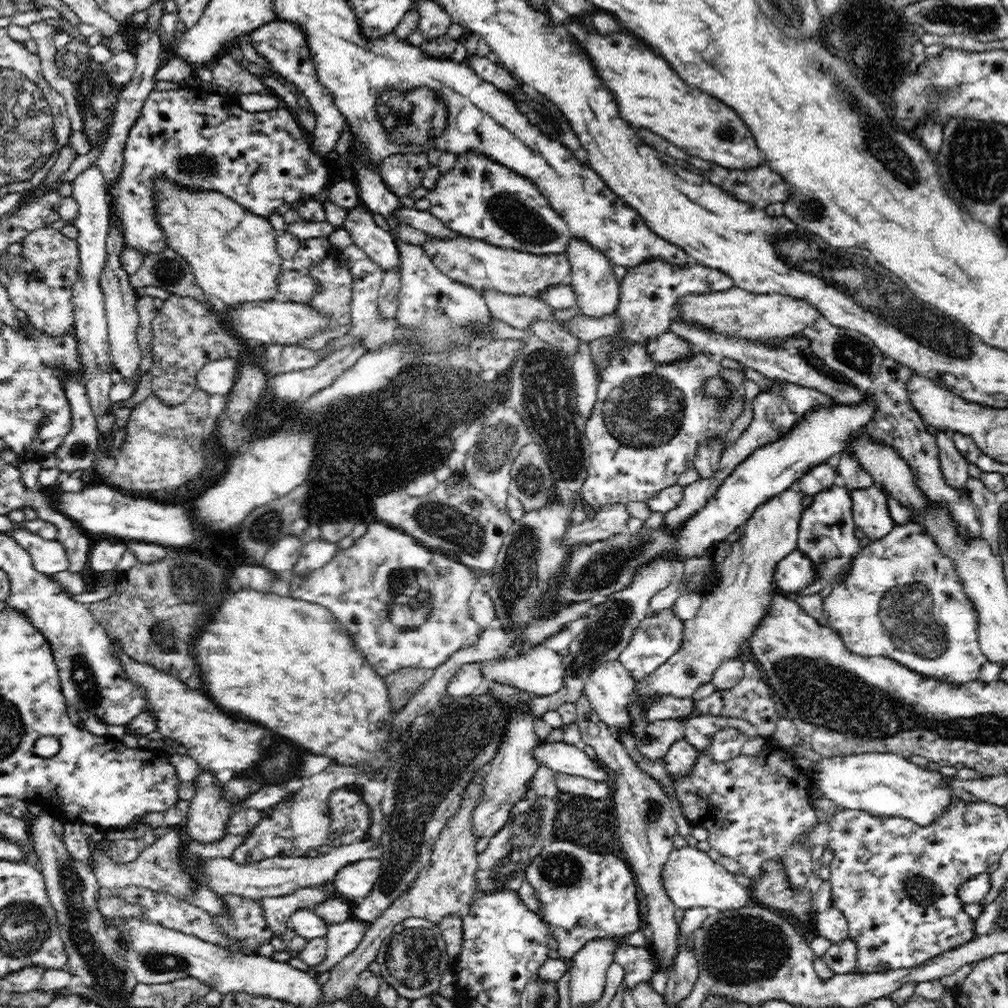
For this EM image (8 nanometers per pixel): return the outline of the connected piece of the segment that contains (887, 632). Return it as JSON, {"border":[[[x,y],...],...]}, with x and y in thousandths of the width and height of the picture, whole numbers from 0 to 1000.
{"border":[[[909,519],[889,521],[879,533],[855,543],[843,569],[817,594],[816,609],[847,649],[879,650],[921,673],[964,677],[972,673],[974,659],[979,656],[971,640],[969,607],[945,568],[945,559],[930,544],[925,531]]]}

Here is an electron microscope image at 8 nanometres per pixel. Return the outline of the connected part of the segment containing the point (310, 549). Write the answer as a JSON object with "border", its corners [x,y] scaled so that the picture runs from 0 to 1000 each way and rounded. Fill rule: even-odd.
{"border":[[[313,535],[300,541],[298,554],[290,567],[294,570],[306,570],[308,567],[323,562],[333,552],[337,544],[331,538]]]}

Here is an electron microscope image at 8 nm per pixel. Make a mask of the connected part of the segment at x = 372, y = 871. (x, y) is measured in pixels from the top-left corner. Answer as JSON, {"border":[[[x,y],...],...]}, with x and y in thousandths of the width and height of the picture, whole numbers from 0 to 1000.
{"border":[[[374,851],[357,852],[340,859],[329,873],[334,888],[351,896],[363,891],[371,881],[377,863],[378,854]]]}

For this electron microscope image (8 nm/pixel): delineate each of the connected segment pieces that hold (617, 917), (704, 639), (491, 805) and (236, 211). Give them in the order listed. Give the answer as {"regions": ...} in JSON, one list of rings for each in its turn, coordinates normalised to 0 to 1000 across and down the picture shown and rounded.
{"regions":[[[[548,833],[528,852],[522,872],[538,898],[534,908],[544,916],[554,936],[556,949],[566,951],[585,934],[603,933],[611,937],[609,954],[619,960],[622,980],[645,974],[648,966],[655,962],[646,939],[625,938],[618,935],[619,930],[637,923],[631,877],[621,855],[603,846],[599,849],[599,846],[583,845],[570,836]]],[[[784,482],[760,500],[750,504],[745,514],[737,520],[738,528],[730,538],[726,539],[722,554],[718,555],[716,559],[708,560],[712,570],[712,577],[707,583],[708,587],[704,587],[704,591],[698,588],[700,597],[696,597],[692,609],[686,615],[679,617],[677,643],[673,643],[673,647],[668,649],[659,659],[653,661],[645,671],[631,676],[629,694],[623,704],[624,714],[619,720],[609,723],[613,734],[621,723],[639,713],[638,710],[642,707],[643,699],[646,699],[648,694],[653,694],[654,690],[685,693],[694,680],[705,677],[709,665],[718,656],[732,654],[734,643],[749,632],[750,625],[754,623],[754,617],[758,617],[758,613],[762,613],[762,608],[765,608],[766,597],[769,596],[769,591],[772,591],[770,590],[772,583],[768,583],[768,579],[766,579],[766,569],[770,569],[770,560],[790,545],[793,518],[797,512],[797,506],[796,489],[789,487]]],[[[490,676],[490,679],[488,679],[488,685],[484,685],[483,688],[488,690],[488,693],[494,693],[496,694],[496,697],[503,698],[504,701],[508,701],[510,704],[507,706],[502,727],[499,728],[499,735],[495,738],[495,746],[491,748],[491,751],[481,762],[476,793],[473,794],[472,802],[468,804],[468,825],[471,827],[471,831],[473,831],[473,833],[476,830],[486,832],[488,829],[490,829],[490,827],[496,827],[495,823],[507,813],[507,802],[515,794],[518,794],[523,790],[523,786],[525,784],[522,779],[527,776],[532,763],[535,761],[534,755],[528,751],[528,746],[530,746],[530,742],[532,742],[534,738],[538,737],[536,731],[530,727],[531,712],[528,711],[528,707],[522,707],[520,706],[519,702],[517,702],[517,698],[522,694],[519,687],[516,687],[506,680],[501,680]]],[[[162,173],[151,179],[151,190],[154,216],[165,235],[166,245],[174,248],[188,263],[196,284],[204,292],[214,295],[223,304],[278,295],[274,276],[282,267],[282,258],[274,250],[276,230],[268,223],[266,216],[250,212],[245,205],[216,188],[190,188],[189,186],[170,181]]]]}

